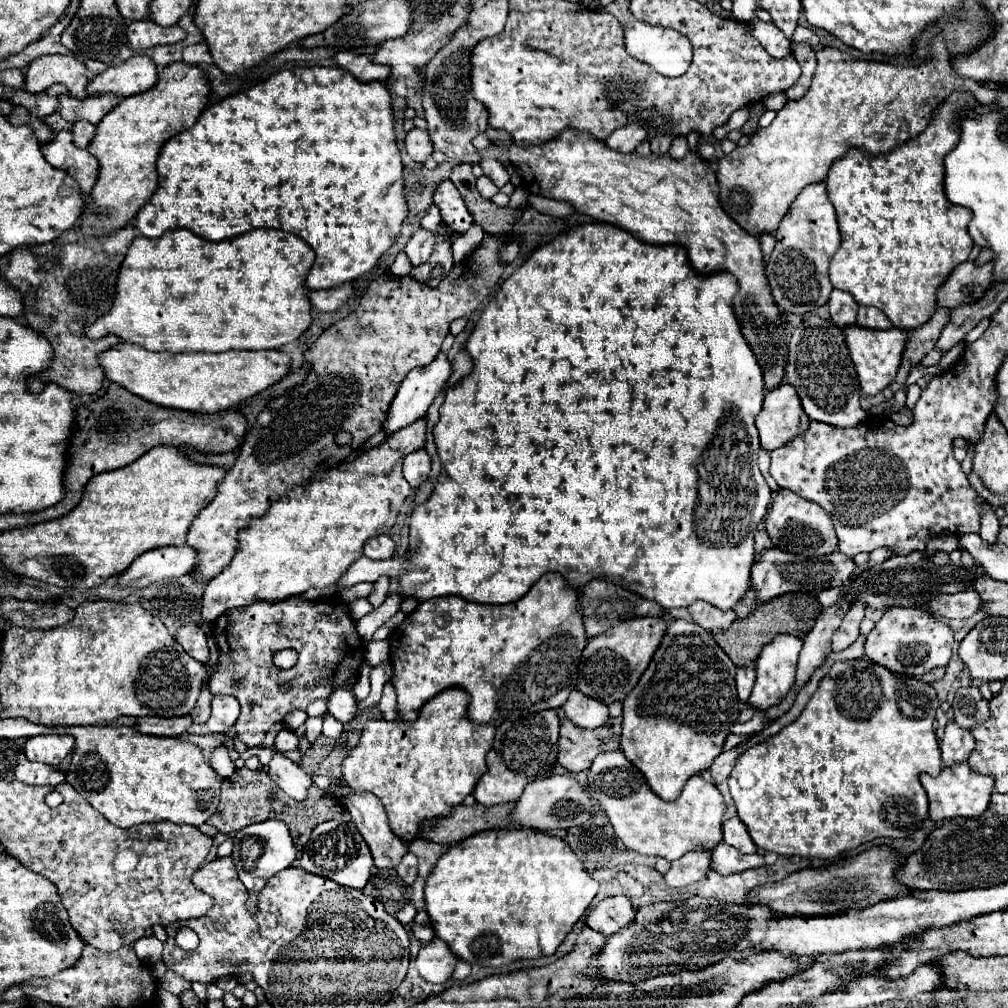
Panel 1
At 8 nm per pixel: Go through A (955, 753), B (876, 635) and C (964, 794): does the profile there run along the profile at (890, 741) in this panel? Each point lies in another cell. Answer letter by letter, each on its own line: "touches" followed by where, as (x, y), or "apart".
A: touches (939, 754)
B: touches (894, 671)
C: touches (924, 788)

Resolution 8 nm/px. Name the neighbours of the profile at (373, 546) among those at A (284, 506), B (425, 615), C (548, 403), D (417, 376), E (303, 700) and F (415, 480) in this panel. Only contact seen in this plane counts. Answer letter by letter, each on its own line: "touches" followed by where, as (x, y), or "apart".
A: touches (371, 537)
B: apart
C: touches (377, 560)
D: apart
E: apart
F: apart

